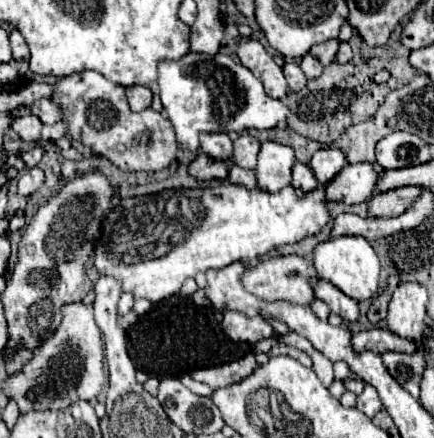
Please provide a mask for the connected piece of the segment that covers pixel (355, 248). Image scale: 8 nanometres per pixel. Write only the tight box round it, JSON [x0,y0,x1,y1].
[313,237,379,301]

